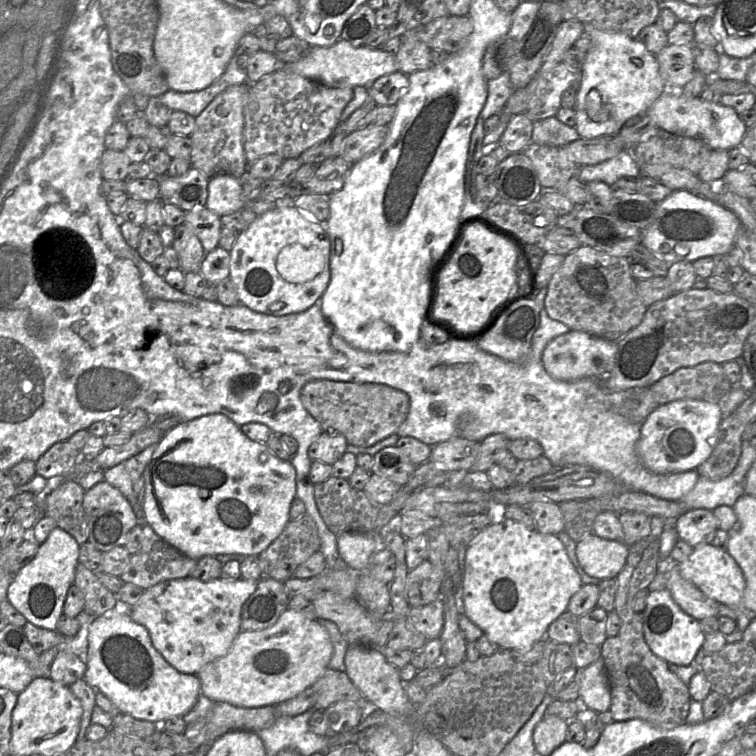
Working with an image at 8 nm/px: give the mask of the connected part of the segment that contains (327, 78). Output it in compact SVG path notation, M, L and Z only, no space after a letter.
M338 39L329 47L311 47L302 59L285 64L284 68L327 87L353 88L368 86L376 79L398 71L398 64L395 55L384 51L382 47L354 47L347 41Z

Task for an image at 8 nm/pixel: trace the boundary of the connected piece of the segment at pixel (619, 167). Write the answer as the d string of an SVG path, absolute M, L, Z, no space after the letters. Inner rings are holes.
M624 149L613 158L595 165L582 166L577 178L584 183L601 181L610 186L621 177L639 177L640 168L630 149Z

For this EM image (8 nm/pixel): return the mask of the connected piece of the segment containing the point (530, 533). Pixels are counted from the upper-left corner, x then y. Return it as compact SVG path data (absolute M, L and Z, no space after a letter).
M502 515L496 518L492 524L467 546L463 579L463 613L482 629L490 641L497 644L500 648L529 651L536 642L546 637L550 624L567 610L571 597L576 594L582 586L581 576L577 572L565 546L557 535L541 533L537 529L529 529L524 524L505 518L504 515Z

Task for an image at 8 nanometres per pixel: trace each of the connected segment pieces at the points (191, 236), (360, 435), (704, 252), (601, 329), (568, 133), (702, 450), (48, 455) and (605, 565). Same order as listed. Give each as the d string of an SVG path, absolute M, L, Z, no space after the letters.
M182 223L175 229L173 248L178 254L180 269L184 272L199 271L206 252L189 225Z
M311 380L302 387L300 398L304 408L320 424L323 432L338 432L346 438L348 444L358 447L373 446L386 437L396 434L407 418L410 408L410 398L405 392L372 382Z
M684 189L672 190L665 199L656 203L654 221L646 229L641 230L642 244L669 265L678 261L693 263L702 257L723 255L736 245L736 237L742 228L741 222L733 211L719 203Z
M581 245L565 256L549 282L545 309L550 318L564 323L571 330L618 341L641 323L647 310L638 296L636 282L628 258Z
M556 116L533 122L532 142L562 147L580 138L575 127L559 121Z
M682 399L660 405L641 425L637 455L648 470L657 474L697 469L712 453L721 421L721 409L716 403Z
M68 441L55 443L36 461L36 474L46 480L66 475L77 463L79 453Z
M591 533L576 547L577 559L591 577L604 580L616 578L626 564L629 547L623 541L614 541Z

